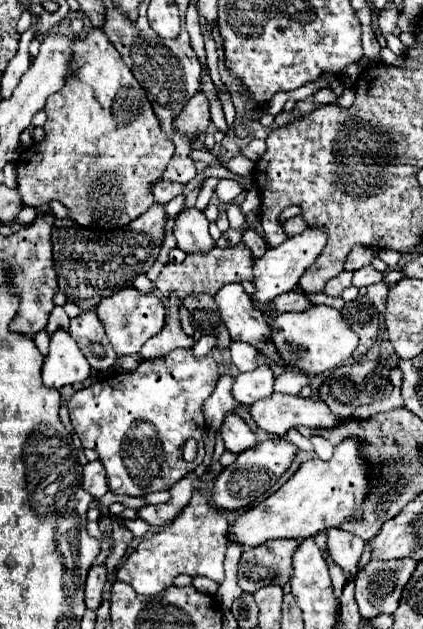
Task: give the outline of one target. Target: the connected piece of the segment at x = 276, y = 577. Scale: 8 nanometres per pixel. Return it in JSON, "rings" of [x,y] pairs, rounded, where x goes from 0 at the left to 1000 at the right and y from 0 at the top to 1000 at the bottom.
{"rings":[[[636,859],[617,871],[574,874],[565,893],[565,932],[574,941],[603,944],[608,935],[655,928],[674,932],[693,913],[693,871],[712,859]]]}

